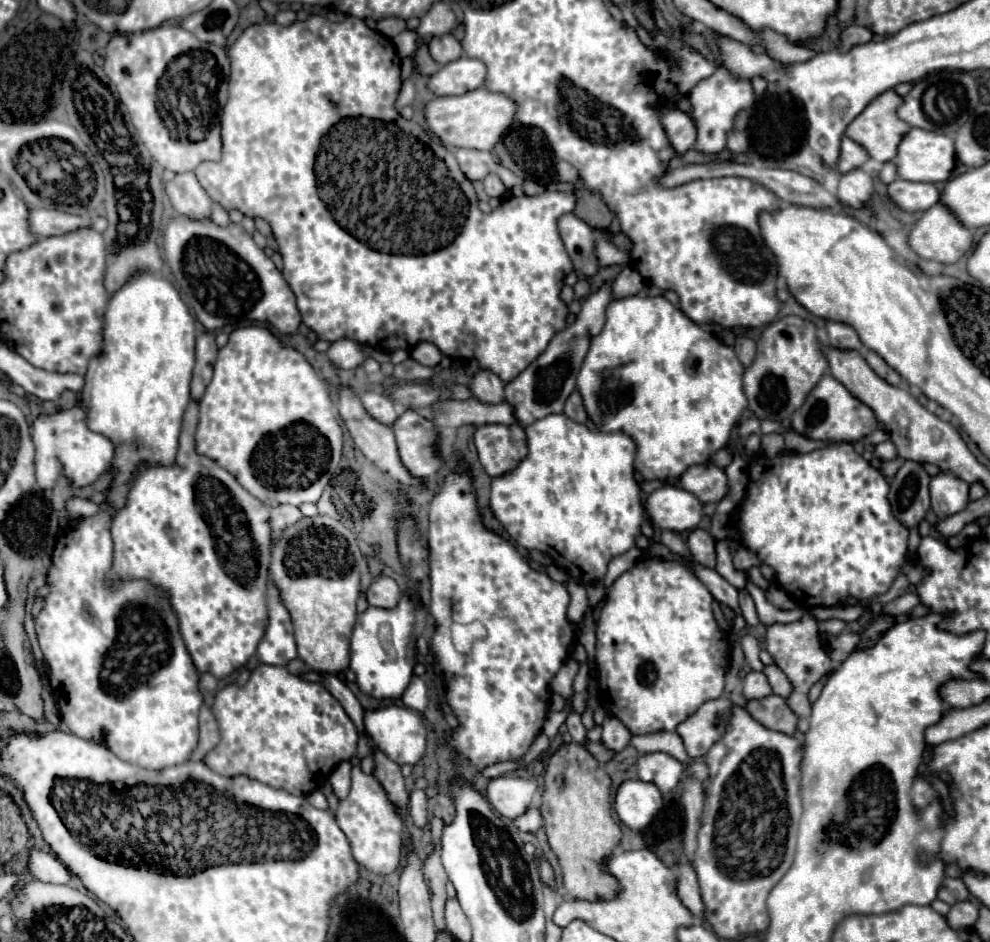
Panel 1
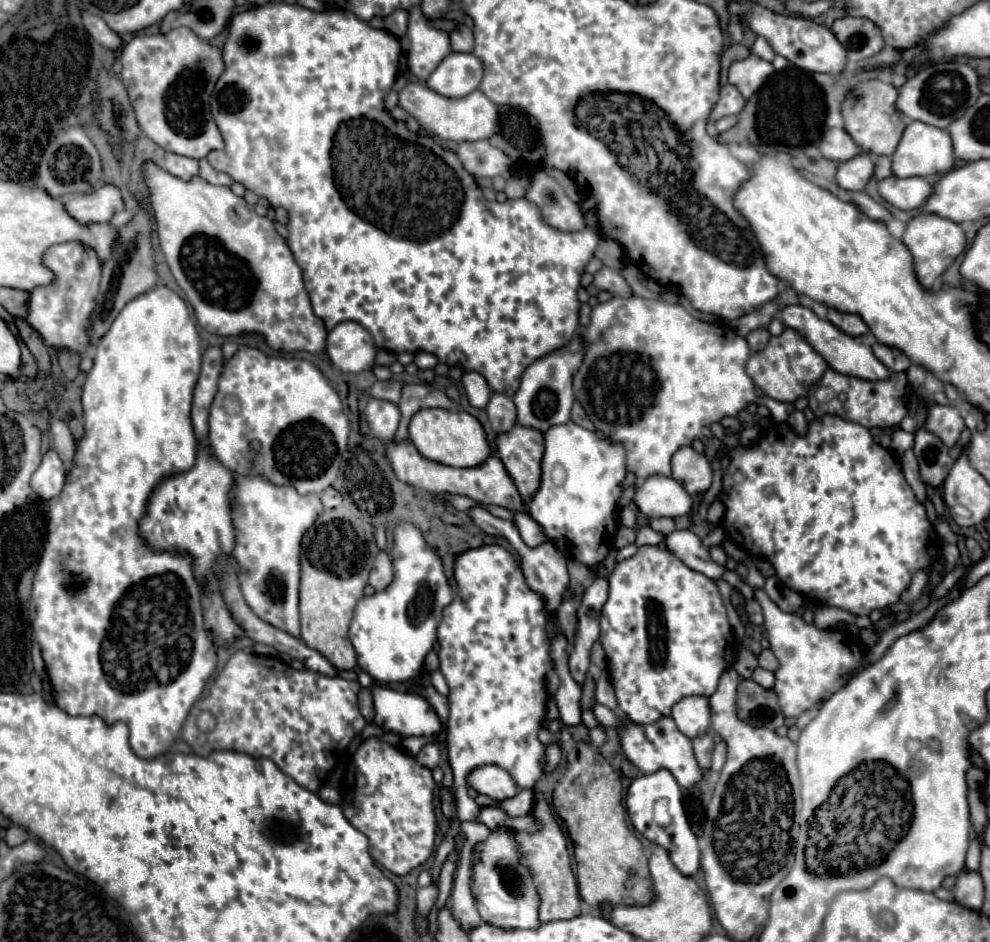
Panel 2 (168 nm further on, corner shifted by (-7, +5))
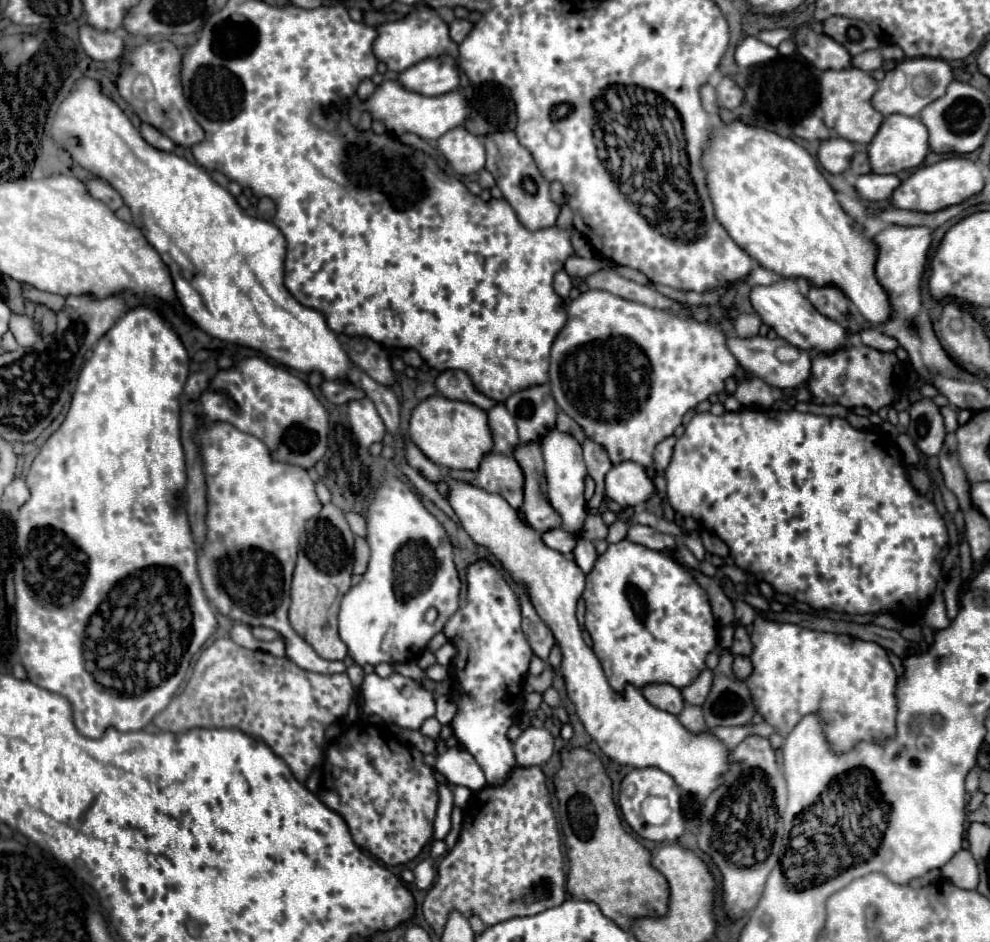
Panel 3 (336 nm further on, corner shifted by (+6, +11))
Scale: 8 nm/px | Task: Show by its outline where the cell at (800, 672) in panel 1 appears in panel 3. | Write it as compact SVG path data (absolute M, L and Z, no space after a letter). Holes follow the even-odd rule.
M757 615L751 633L753 673L745 679L757 713L777 731L787 737L797 721L809 713L817 713L825 721L825 739L833 745L835 753L847 753L861 741L889 741L895 733L897 717L897 673L889 661L887 651L871 641L855 639L851 635L811 631L793 623L775 623Z

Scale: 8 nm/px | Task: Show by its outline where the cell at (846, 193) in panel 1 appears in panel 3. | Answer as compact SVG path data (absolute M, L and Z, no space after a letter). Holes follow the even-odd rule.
M829 137L821 141L817 159L821 167L825 167L829 173L845 173L851 165L853 153L855 149L851 141L841 141L841 137Z

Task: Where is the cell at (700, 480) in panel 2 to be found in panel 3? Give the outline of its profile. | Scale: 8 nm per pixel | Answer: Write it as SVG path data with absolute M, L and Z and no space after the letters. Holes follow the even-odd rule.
M667 437L665 441L661 441L657 445L657 449L653 451L653 463L657 467L657 471L665 471L667 465L669 465L669 457L671 457L671 451L673 451L673 445L675 445L675 437Z

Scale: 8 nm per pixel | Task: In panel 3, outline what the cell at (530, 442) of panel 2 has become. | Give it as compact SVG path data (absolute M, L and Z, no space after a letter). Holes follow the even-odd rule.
M521 443L515 449L515 459L525 473L523 513L527 523L537 533L547 533L561 527L559 513L549 505L549 499L545 497L545 463L539 443Z

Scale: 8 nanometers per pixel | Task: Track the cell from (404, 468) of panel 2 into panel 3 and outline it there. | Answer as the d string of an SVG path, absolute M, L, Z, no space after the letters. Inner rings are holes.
M489 453L483 461L479 471L447 471L455 479L463 479L477 487L483 487L491 493L503 495L511 507L521 509L521 465L513 461L513 457Z

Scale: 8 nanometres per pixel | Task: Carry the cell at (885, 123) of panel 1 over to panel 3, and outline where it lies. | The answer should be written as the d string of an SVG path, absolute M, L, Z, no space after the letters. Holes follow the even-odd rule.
M851 67L841 71L835 69L823 71L823 75L819 77L819 95L821 95L823 121L831 129L831 133L847 141L867 145L875 137L883 121L883 115L875 111L871 105L871 97L875 91L877 91L877 81L869 73L863 73L861 69Z

